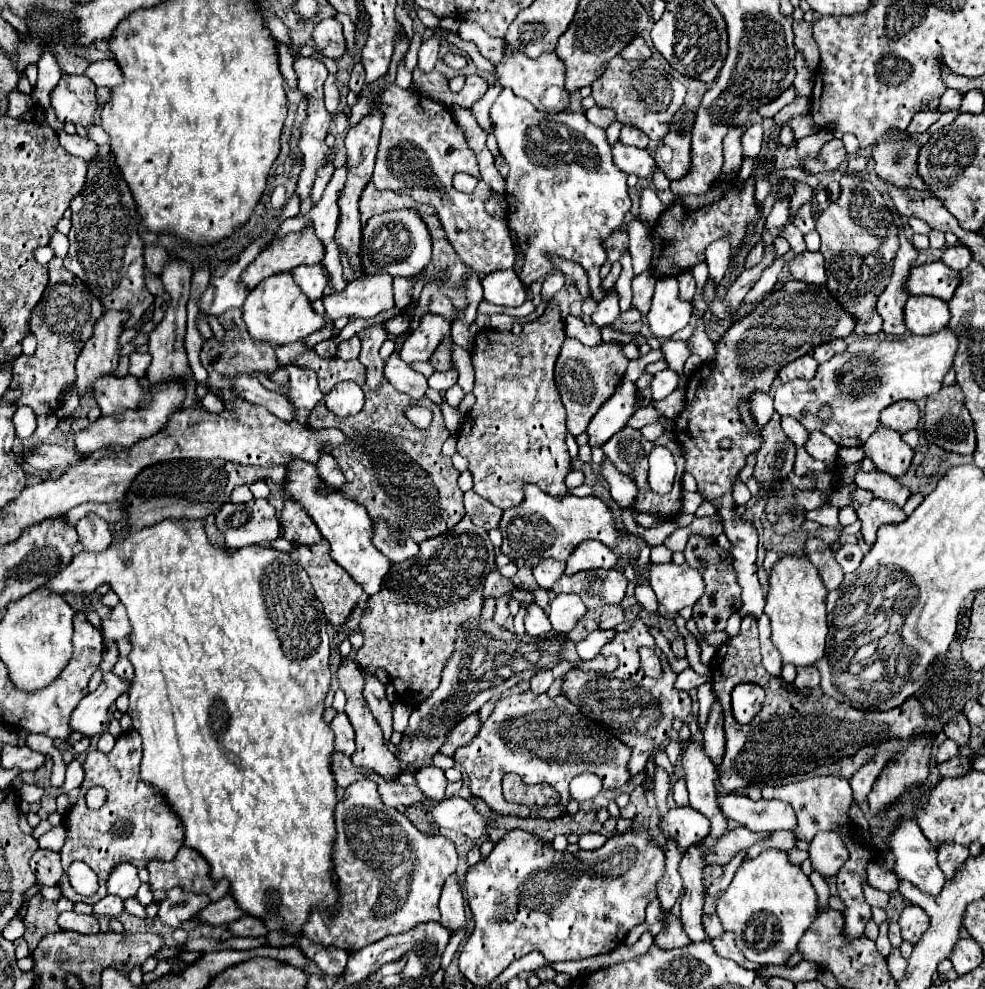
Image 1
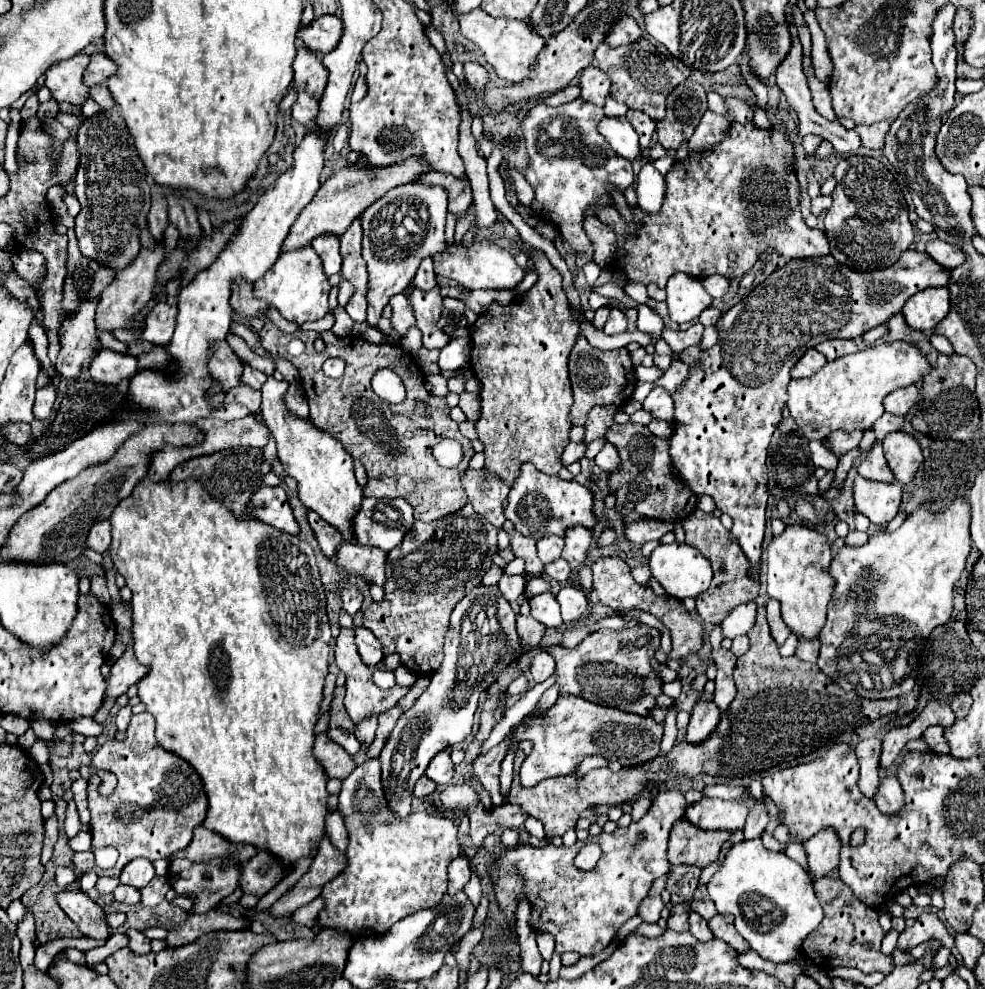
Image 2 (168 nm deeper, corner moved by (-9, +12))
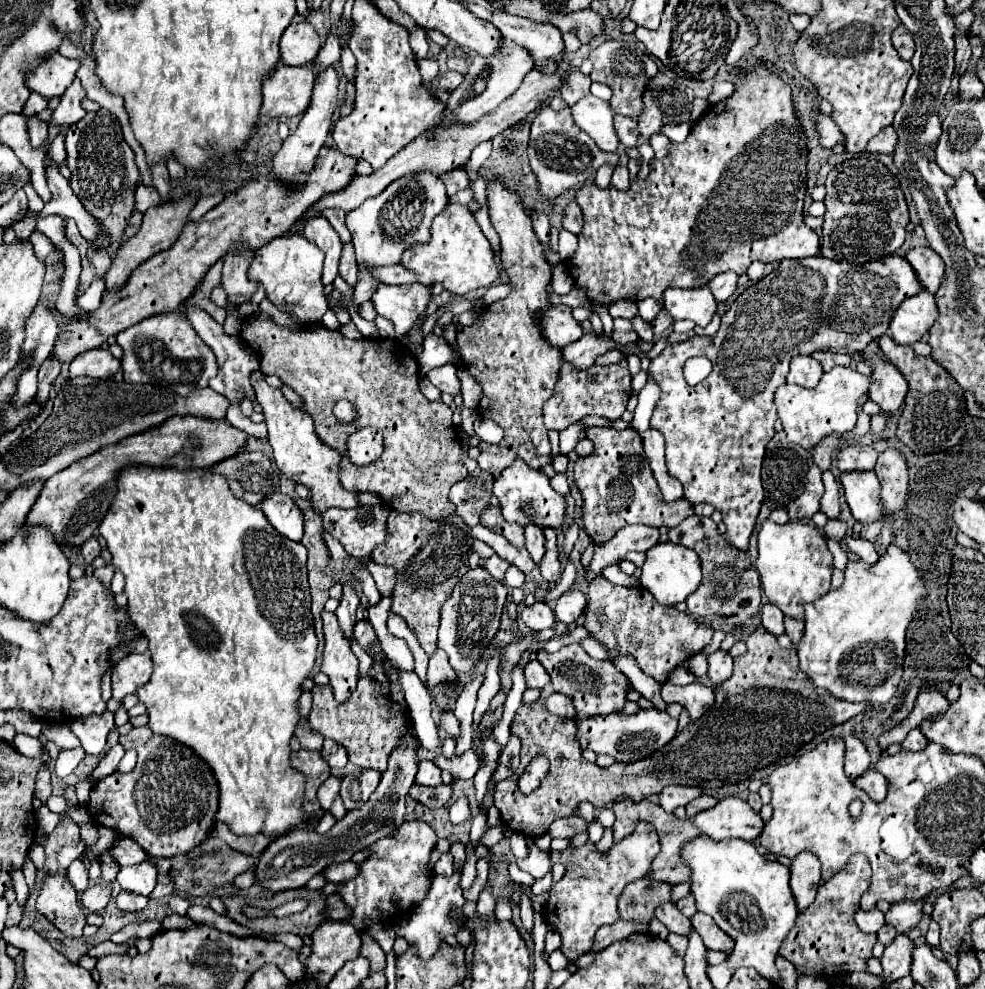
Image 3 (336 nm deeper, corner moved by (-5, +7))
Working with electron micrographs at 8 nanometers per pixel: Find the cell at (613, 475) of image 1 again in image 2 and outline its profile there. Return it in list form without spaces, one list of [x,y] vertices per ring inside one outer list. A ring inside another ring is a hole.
[[[606,443],[604,445],[604,449],[596,455],[596,465],[606,473],[606,475],[610,475],[610,473],[616,473],[618,469],[620,469],[620,457],[618,457],[618,451],[616,451],[616,447],[612,445],[612,443]]]

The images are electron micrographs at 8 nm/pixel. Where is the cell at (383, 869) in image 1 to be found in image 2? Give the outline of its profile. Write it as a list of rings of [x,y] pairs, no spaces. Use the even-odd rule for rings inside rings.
[[[370,759],[358,765],[350,773],[350,777],[342,781],[338,799],[340,803],[336,811],[344,817],[350,835],[350,843],[346,849],[348,865],[338,877],[324,885],[324,909],[318,913],[318,923],[322,927],[344,931],[352,937],[368,937],[370,933],[386,933],[396,921],[406,915],[412,915],[420,909],[436,907],[448,889],[448,865],[462,853],[458,843],[458,827],[448,817],[434,817],[428,813],[410,813],[408,817],[396,815],[382,791],[378,759]]]

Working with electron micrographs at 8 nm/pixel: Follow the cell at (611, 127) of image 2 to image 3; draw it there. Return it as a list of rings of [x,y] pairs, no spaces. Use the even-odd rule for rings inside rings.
[[[588,94],[580,98],[574,106],[570,106],[574,122],[582,128],[604,152],[614,152],[618,148],[618,136],[612,128],[614,112],[610,112],[610,104]]]

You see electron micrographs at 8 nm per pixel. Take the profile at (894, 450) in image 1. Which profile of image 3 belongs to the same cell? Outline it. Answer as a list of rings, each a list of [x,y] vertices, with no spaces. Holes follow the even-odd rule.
[[[884,450],[878,456],[876,468],[874,468],[878,480],[880,480],[880,496],[884,504],[884,518],[894,516],[904,502],[908,494],[908,466],[904,456],[898,450]]]

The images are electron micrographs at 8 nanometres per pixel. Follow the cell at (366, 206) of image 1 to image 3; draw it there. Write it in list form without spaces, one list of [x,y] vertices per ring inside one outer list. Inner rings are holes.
[[[454,168],[450,172],[444,172],[440,178],[442,178],[444,186],[446,186],[446,194],[448,196],[456,194],[458,190],[462,190],[462,188],[466,188],[470,184],[470,178],[468,178],[464,168]]]

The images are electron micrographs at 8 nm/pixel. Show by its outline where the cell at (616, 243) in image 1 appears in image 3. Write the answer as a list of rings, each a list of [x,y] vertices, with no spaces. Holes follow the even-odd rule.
[[[574,200],[564,208],[562,226],[564,226],[568,232],[574,232],[574,234],[578,234],[578,232],[582,230],[582,212],[580,212],[580,206],[578,206]]]

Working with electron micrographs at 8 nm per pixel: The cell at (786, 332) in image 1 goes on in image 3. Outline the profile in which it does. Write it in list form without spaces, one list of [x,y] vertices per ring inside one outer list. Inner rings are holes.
[[[890,254],[890,256],[884,256],[882,260],[874,260],[874,262],[868,262],[868,264],[852,264],[852,262],[836,262],[836,260],[828,260],[824,256],[814,256],[814,258],[802,258],[802,260],[782,260],[778,264],[776,270],[772,270],[768,276],[764,276],[760,282],[752,284],[748,290],[744,290],[736,300],[734,304],[730,306],[730,310],[724,314],[722,318],[722,324],[720,324],[720,330],[716,332],[714,338],[708,338],[708,336],[692,336],[690,340],[686,342],[678,342],[678,344],[670,344],[666,346],[656,358],[652,358],[650,362],[650,368],[648,368],[648,378],[652,378],[662,394],[660,394],[660,400],[658,404],[654,406],[654,412],[652,412],[652,418],[650,418],[650,428],[654,430],[660,430],[666,438],[666,466],[668,466],[668,474],[674,476],[676,480],[680,480],[680,484],[684,486],[684,498],[690,500],[692,504],[696,502],[710,502],[724,518],[724,524],[726,524],[726,540],[730,540],[730,544],[734,544],[736,548],[740,550],[746,550],[748,548],[748,538],[754,530],[754,524],[756,524],[756,516],[760,512],[760,506],[762,506],[762,500],[764,500],[764,490],[762,490],[762,482],[760,482],[760,468],[762,468],[762,460],[764,460],[764,448],[766,444],[770,442],[770,438],[774,436],[774,422],[776,422],[776,412],[774,412],[774,392],[778,386],[782,386],[786,382],[786,374],[788,374],[788,364],[790,364],[790,358],[796,356],[796,354],[812,354],[816,350],[824,350],[824,352],[842,352],[842,354],[856,354],[856,352],[862,352],[872,340],[880,338],[886,334],[888,330],[888,324],[898,308],[898,304],[902,304],[904,298],[908,296],[914,296],[922,290],[922,286],[918,284],[918,278],[914,276],[910,264],[906,264],[906,260],[902,256],[896,256],[896,254]],[[694,356],[704,356],[708,358],[712,364],[714,364],[714,370],[710,372],[708,378],[704,378],[700,384],[696,386],[690,386],[686,380],[684,380],[684,374],[682,374],[682,368],[684,368],[684,362],[688,358],[694,358]]]

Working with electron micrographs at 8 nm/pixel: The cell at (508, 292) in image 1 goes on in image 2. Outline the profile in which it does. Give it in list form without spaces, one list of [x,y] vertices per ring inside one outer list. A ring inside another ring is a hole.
[[[486,239],[474,241],[470,249],[464,249],[460,243],[452,245],[450,249],[444,249],[438,255],[432,255],[434,259],[434,271],[442,277],[454,279],[460,285],[464,285],[468,291],[474,289],[514,289],[524,279],[524,269],[516,263],[516,259],[504,251],[500,245],[490,243]]]

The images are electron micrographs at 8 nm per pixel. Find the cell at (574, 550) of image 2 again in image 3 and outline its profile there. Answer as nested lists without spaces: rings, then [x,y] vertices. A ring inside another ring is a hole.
[[[542,528],[544,532],[544,538],[546,538],[546,554],[538,566],[540,570],[540,576],[546,580],[546,582],[558,582],[560,580],[560,562],[558,562],[558,548],[556,548],[556,532],[552,528]]]

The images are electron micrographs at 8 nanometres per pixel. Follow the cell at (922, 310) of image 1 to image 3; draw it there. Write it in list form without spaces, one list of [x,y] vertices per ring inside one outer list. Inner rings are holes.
[[[918,292],[906,298],[894,312],[890,322],[890,338],[896,344],[914,344],[918,342],[934,324],[938,308],[934,294]]]

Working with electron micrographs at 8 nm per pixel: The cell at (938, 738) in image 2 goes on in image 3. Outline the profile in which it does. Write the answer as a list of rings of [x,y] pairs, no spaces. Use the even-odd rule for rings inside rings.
[[[914,728],[914,730],[910,730],[910,734],[904,738],[904,742],[900,744],[904,750],[922,750],[924,746],[928,744],[928,740],[926,740],[926,736],[922,736],[922,732],[920,732],[920,728]]]

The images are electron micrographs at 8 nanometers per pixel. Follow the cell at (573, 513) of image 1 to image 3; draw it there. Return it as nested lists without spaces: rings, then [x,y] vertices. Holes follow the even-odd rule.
[[[514,460],[512,466],[508,466],[496,480],[494,480],[494,490],[492,494],[500,500],[502,514],[506,520],[516,522],[520,526],[526,524],[538,524],[540,528],[560,528],[564,522],[564,510],[566,510],[566,500],[556,494],[550,486],[548,476],[542,470],[530,468],[524,460]]]

